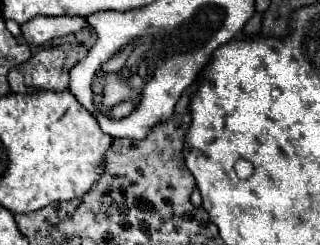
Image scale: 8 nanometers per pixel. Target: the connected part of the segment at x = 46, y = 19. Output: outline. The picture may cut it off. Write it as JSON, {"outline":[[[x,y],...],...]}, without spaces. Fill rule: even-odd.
{"outline":[[[36,16],[22,26],[22,36],[30,46],[44,46],[58,36],[76,34],[84,26],[84,16]]]}

